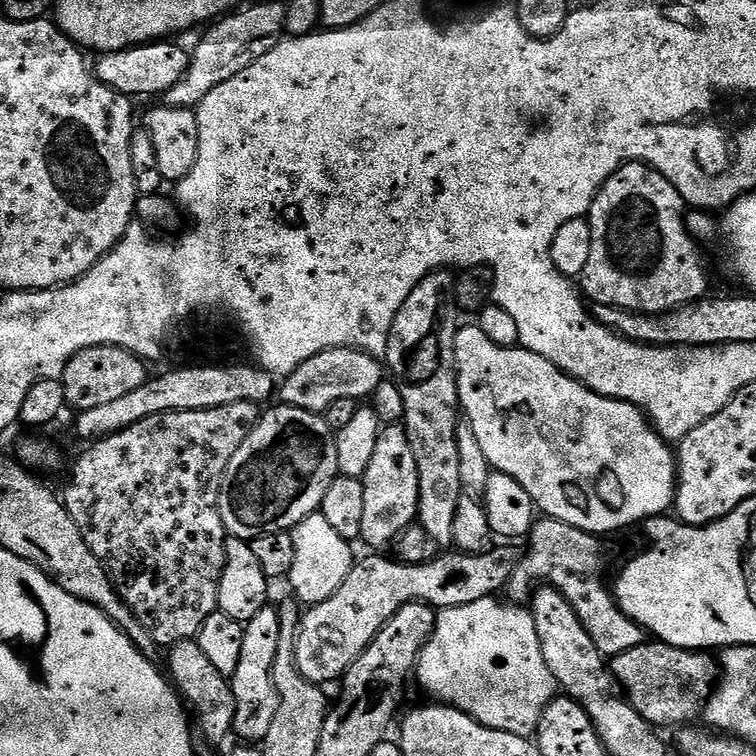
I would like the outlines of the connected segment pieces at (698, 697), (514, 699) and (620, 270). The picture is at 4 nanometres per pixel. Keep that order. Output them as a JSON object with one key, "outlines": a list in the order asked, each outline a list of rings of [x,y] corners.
{"outlines":[[[[645,642],[611,657],[610,671],[630,706],[642,714],[646,723],[660,730],[695,725],[703,717],[704,705],[716,691],[722,675],[711,651],[675,648],[659,642]]],[[[489,598],[470,602],[470,606],[439,609],[432,636],[422,650],[414,676],[420,679],[433,701],[462,710],[487,728],[531,737],[540,726],[546,706],[556,699],[558,685],[554,674],[550,674],[550,666],[546,666],[546,658],[542,658],[542,646],[538,646],[538,630],[534,630],[531,611],[501,600]]],[[[624,164],[608,181],[600,187],[600,193],[594,198],[592,208],[586,217],[588,225],[592,230],[592,241],[590,242],[590,262],[586,262],[586,270],[582,277],[582,292],[593,305],[605,304],[611,308],[625,308],[635,312],[649,312],[657,316],[660,312],[672,312],[675,308],[682,308],[685,304],[694,304],[709,295],[708,292],[708,264],[700,253],[701,245],[692,237],[685,224],[686,205],[682,194],[674,190],[672,183],[665,178],[661,172],[654,170],[649,164]]]]}

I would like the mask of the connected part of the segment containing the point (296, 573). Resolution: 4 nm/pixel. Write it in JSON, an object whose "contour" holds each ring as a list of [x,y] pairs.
{"contour":[[[319,514],[306,517],[291,529],[291,533],[294,538],[294,566],[286,580],[292,583],[296,591],[295,599],[304,606],[326,602],[326,598],[330,598],[330,594],[334,594],[334,590],[346,582],[346,574],[350,574],[354,563],[353,545],[342,539],[332,529],[330,522],[326,522],[326,518]]]}

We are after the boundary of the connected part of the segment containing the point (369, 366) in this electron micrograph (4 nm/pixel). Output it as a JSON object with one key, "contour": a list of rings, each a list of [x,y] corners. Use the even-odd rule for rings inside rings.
{"contour":[[[331,348],[322,354],[314,354],[314,358],[306,358],[298,370],[283,377],[278,396],[285,404],[317,414],[327,413],[328,408],[339,400],[364,402],[386,378],[386,372],[380,369],[380,364],[377,357],[359,348]]]}

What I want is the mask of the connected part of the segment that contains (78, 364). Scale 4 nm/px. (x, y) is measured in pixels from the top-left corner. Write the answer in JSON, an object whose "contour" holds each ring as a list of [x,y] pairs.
{"contour":[[[103,344],[82,350],[66,362],[66,370],[62,377],[64,393],[66,394],[66,405],[69,409],[73,408],[73,413],[79,414],[86,410],[94,410],[97,406],[103,406],[109,402],[115,402],[117,398],[122,398],[130,394],[130,390],[138,390],[150,378],[149,365],[141,360],[139,356],[134,355],[130,350],[119,348],[116,344]]]}

